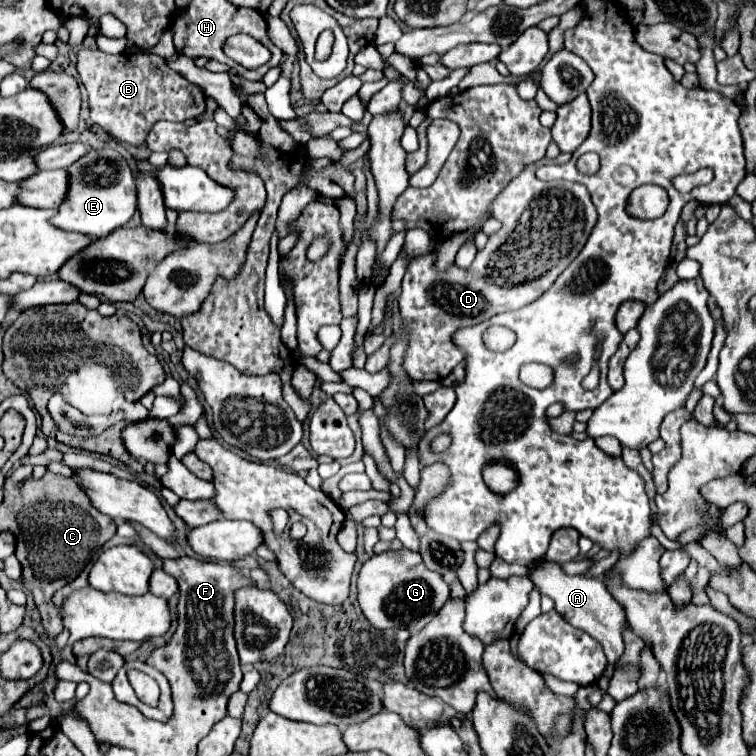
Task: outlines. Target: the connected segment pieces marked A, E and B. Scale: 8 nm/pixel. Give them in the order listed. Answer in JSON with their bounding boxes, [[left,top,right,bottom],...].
[[530,562,626,664],[50,148,136,238],[78,48,206,146]]

